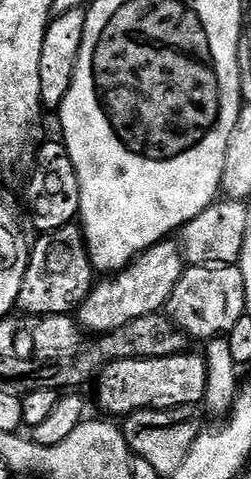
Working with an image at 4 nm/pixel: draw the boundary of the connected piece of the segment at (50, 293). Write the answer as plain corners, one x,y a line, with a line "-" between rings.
67,223
62,225
62,229
43,232
39,238
30,247
28,268
22,281
22,290
18,292
16,311
21,316
31,317
79,312
94,286
94,268
88,256
83,226

